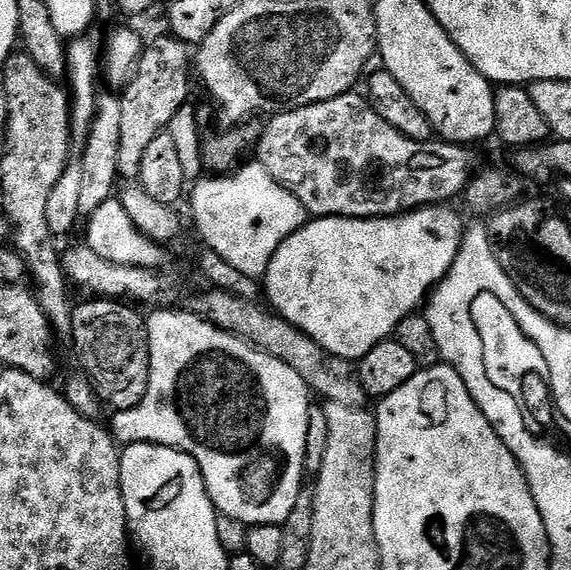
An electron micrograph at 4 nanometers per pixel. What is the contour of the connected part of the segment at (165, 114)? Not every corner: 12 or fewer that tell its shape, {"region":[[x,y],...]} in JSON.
{"region":[[149,42],[121,94],[118,176],[191,100],[191,50]]}

